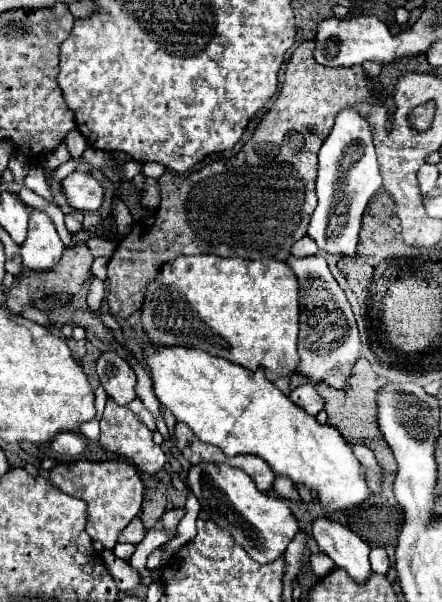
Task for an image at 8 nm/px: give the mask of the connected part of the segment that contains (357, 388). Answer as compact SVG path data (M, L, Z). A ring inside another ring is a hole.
M362 361L354 363L352 373L350 373L350 377L348 377L348 381L342 389L334 389L328 383L316 383L316 389L326 401L324 409L328 411L328 423L332 423L344 435L344 439L348 439L348 443L362 443L362 445L370 447L374 451L380 467L388 473L394 473L396 471L396 461L392 457L392 451L390 451L388 443L380 435L380 429L378 429L378 423L376 423L374 395L370 391L368 393L364 391L364 397L362 397Z

